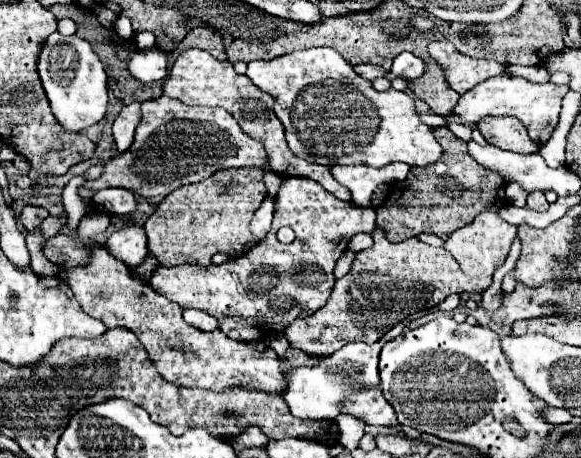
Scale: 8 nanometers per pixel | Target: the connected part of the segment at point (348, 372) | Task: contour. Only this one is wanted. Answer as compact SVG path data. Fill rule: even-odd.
M394 327L374 345L344 345L330 357L322 357L318 367L298 367L298 371L290 371L290 383L284 395L290 413L298 419L336 419L340 411L342 399L346 399L346 391L354 391L354 387L378 385L378 355L384 343L402 333L402 327Z

